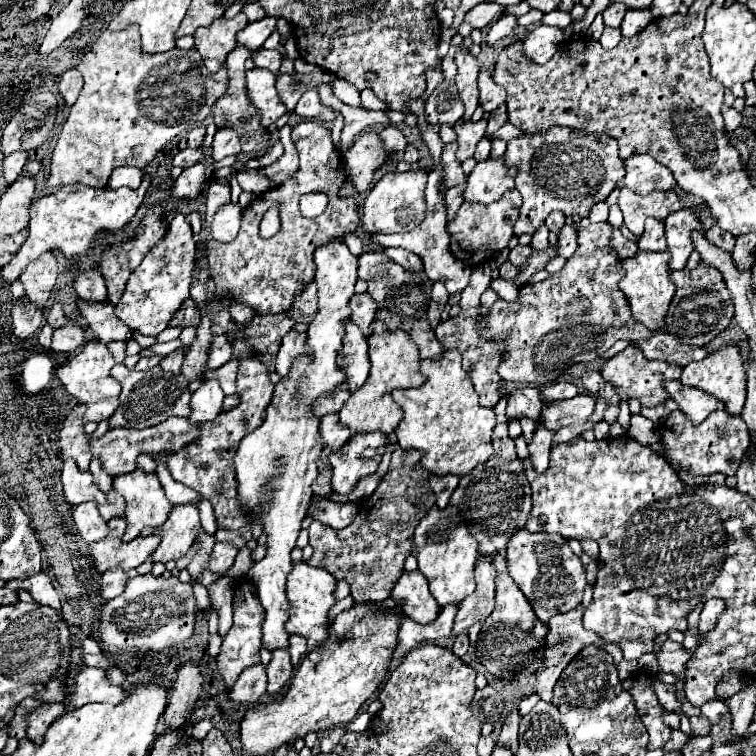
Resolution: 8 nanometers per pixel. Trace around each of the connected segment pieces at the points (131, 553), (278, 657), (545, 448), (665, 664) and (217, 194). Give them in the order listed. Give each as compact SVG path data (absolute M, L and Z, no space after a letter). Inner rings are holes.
M125 515L109 519L111 533L91 547L91 557L95 559L99 573L113 569L113 567L131 571L131 569L139 567L155 551L155 547L159 547L159 535L137 537L137 539L125 543L123 541L125 527L127 527Z
M287 649L275 651L273 659L267 667L267 693L271 697L279 695L281 689L285 687L285 683L289 681L291 673L293 673L293 665L291 665L291 659L289 659L289 651Z
M539 427L535 429L533 441L529 443L529 453L531 453L531 461L535 471L543 473L549 467L549 451L551 451L551 441L553 441L553 431L547 431L547 427Z
M671 639L665 641L665 645L663 645L663 649L661 649L659 657L657 657L659 669L661 669L663 673L673 673L673 675L679 677L681 681L685 681L683 675L685 675L685 671L687 671L687 661L689 661L689 659L691 659L691 653L685 651L679 643L675 643L675 641L671 641Z
M215 181L213 185L209 185L209 189L207 189L207 217L205 217L205 227L211 225L211 219L213 219L215 211L223 203L229 203L229 201L231 201L231 197L229 197L229 183Z

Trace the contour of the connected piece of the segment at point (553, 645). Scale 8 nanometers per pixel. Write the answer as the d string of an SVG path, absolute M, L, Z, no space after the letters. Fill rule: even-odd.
M579 603L579 607L575 607L573 611L569 613L563 613L563 615L555 615L549 619L549 633L547 633L547 645L543 649L545 653L545 671L537 673L537 685L535 685L535 693L543 699L543 701L551 701L553 699L553 687L561 675L561 671L567 667L567 663L571 663L571 659L585 647L585 645L591 645L597 641L597 635L593 631L587 631L581 623L581 617L583 617L583 611L585 607Z

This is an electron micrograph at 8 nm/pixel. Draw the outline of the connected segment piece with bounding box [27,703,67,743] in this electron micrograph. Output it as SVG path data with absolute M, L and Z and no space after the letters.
M53 703L41 705L37 711L27 713L27 739L31 739L33 743L43 743L43 733L47 733L47 727L65 711L65 705Z

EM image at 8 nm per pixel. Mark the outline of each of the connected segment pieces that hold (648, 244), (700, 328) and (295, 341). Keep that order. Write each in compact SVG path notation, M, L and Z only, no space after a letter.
M657 219L645 221L645 233L639 239L639 249L641 251L667 251L665 225L661 221L657 221Z
M699 263L699 267L693 271L681 269L681 271L671 273L671 281L677 285L669 313L665 317L667 331L671 335L677 335L681 343L703 347L715 335L719 335L721 331L727 329L727 325L733 317L733 301L731 301L729 289L725 287L723 275L719 275L719 271L715 267Z
M295 329L289 331L285 337L283 337L283 343L281 343L281 349L277 353L277 359L275 359L275 371L281 375L281 377L287 377L293 361L301 355L311 355L311 347L307 347L307 335L305 333L297 333Z

